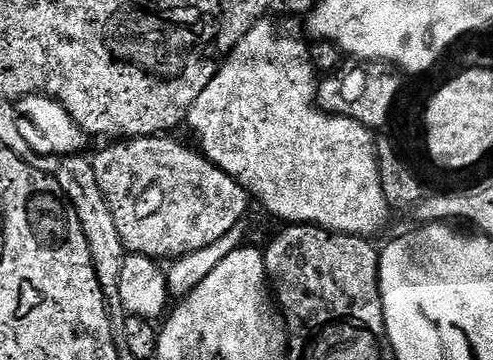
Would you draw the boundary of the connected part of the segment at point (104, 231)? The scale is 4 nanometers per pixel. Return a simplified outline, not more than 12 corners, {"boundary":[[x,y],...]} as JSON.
{"boundary":[[88,156],[61,157],[55,176],[79,215],[111,327],[127,314],[119,274],[127,250]]}

